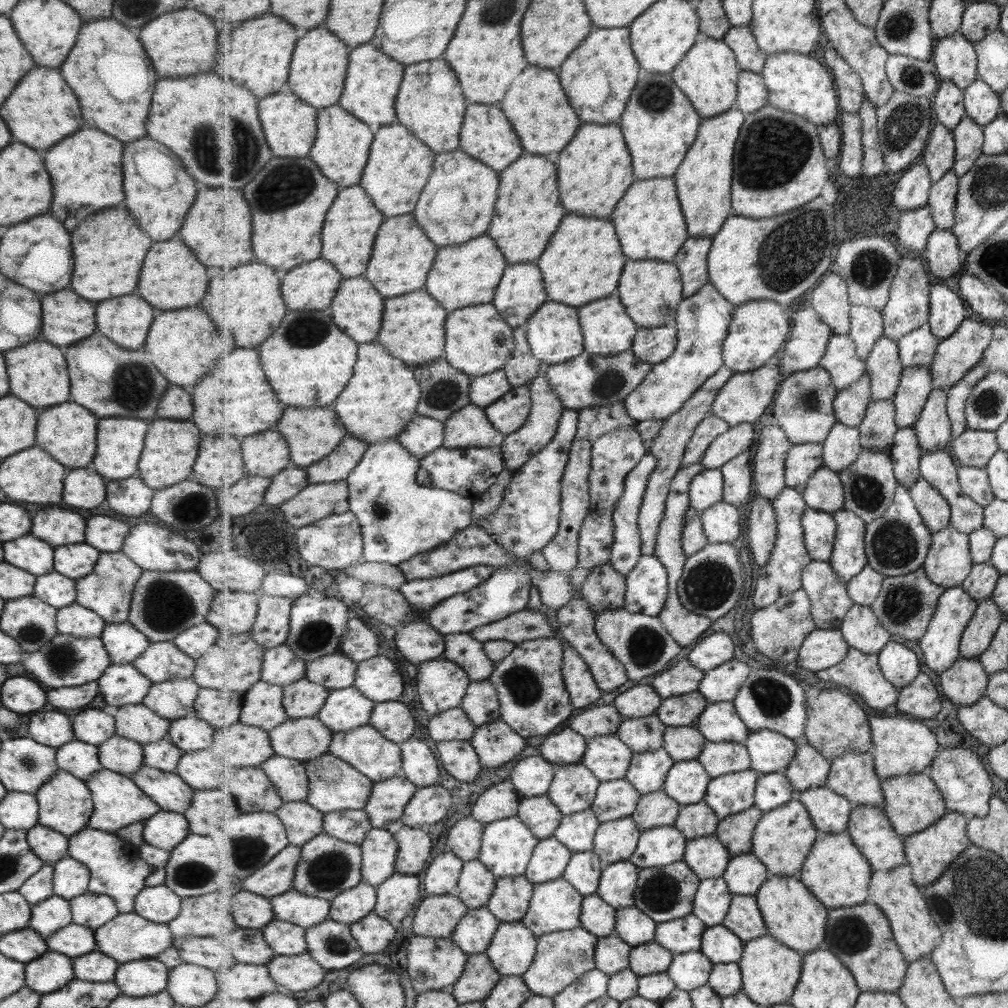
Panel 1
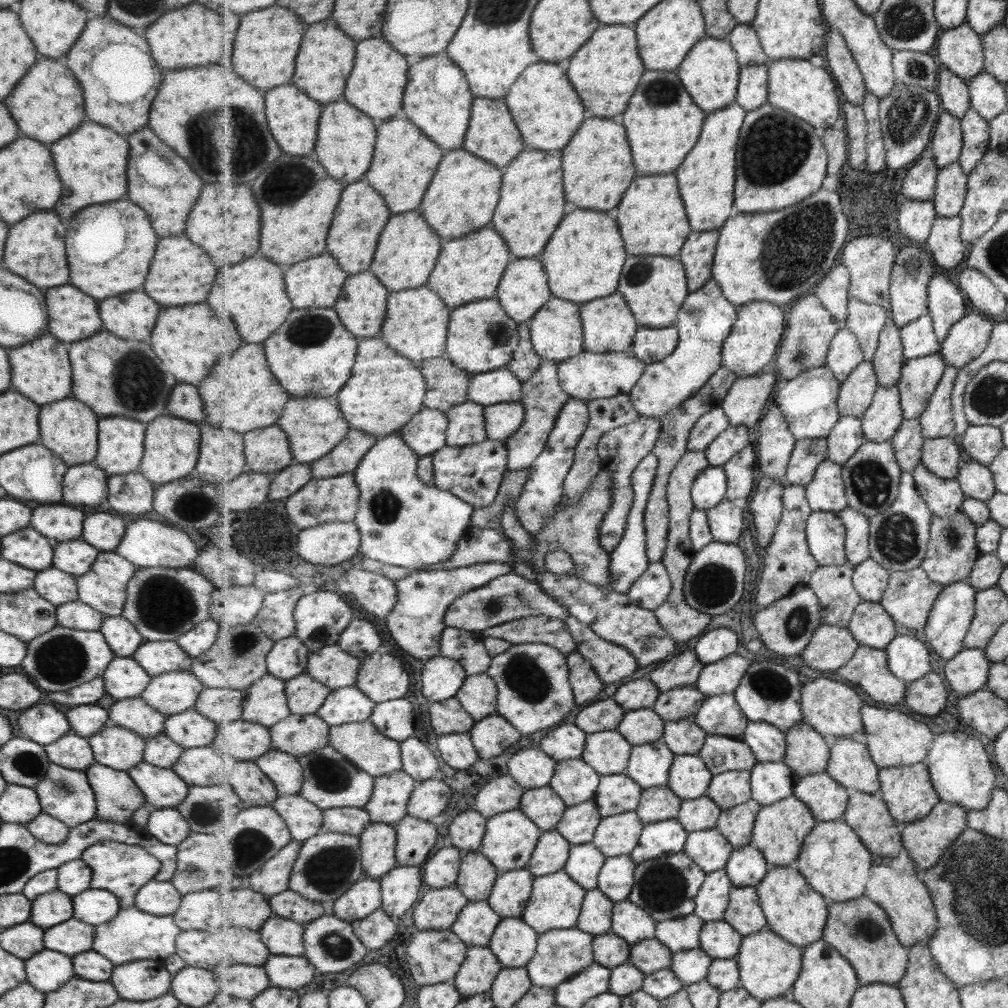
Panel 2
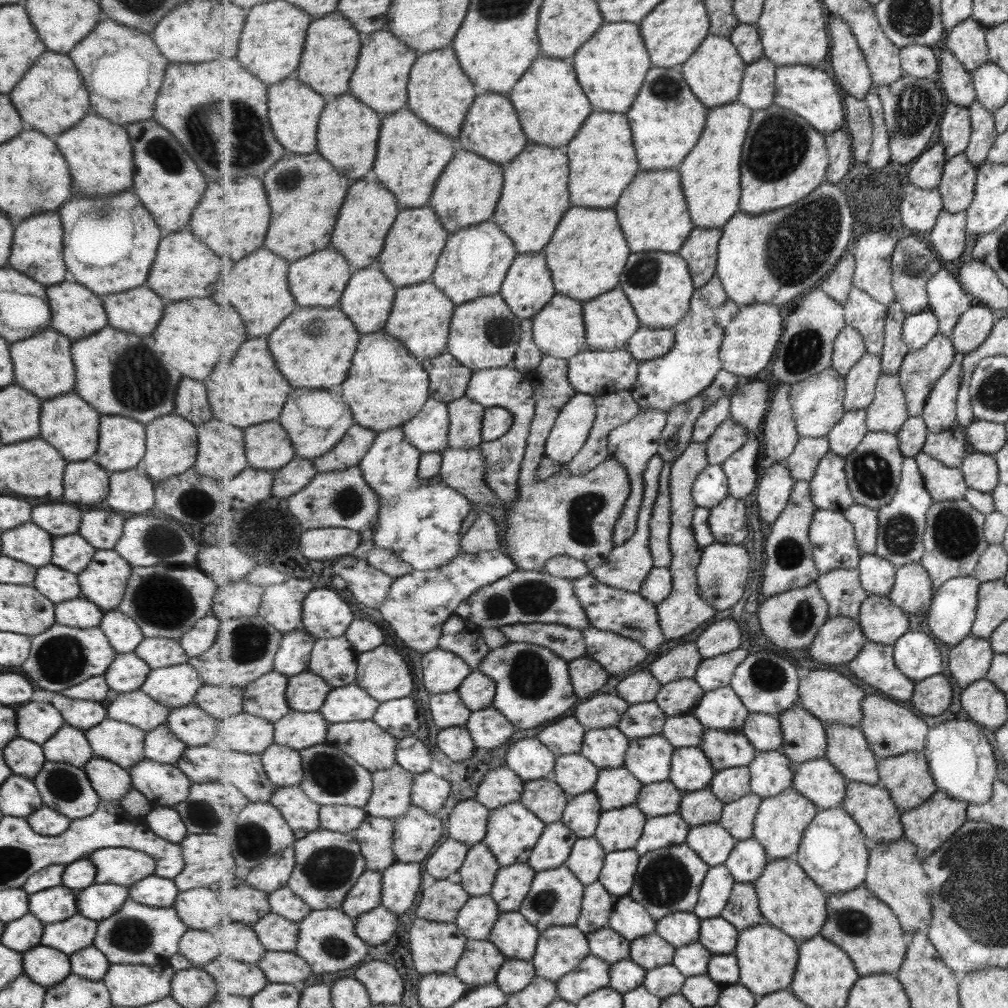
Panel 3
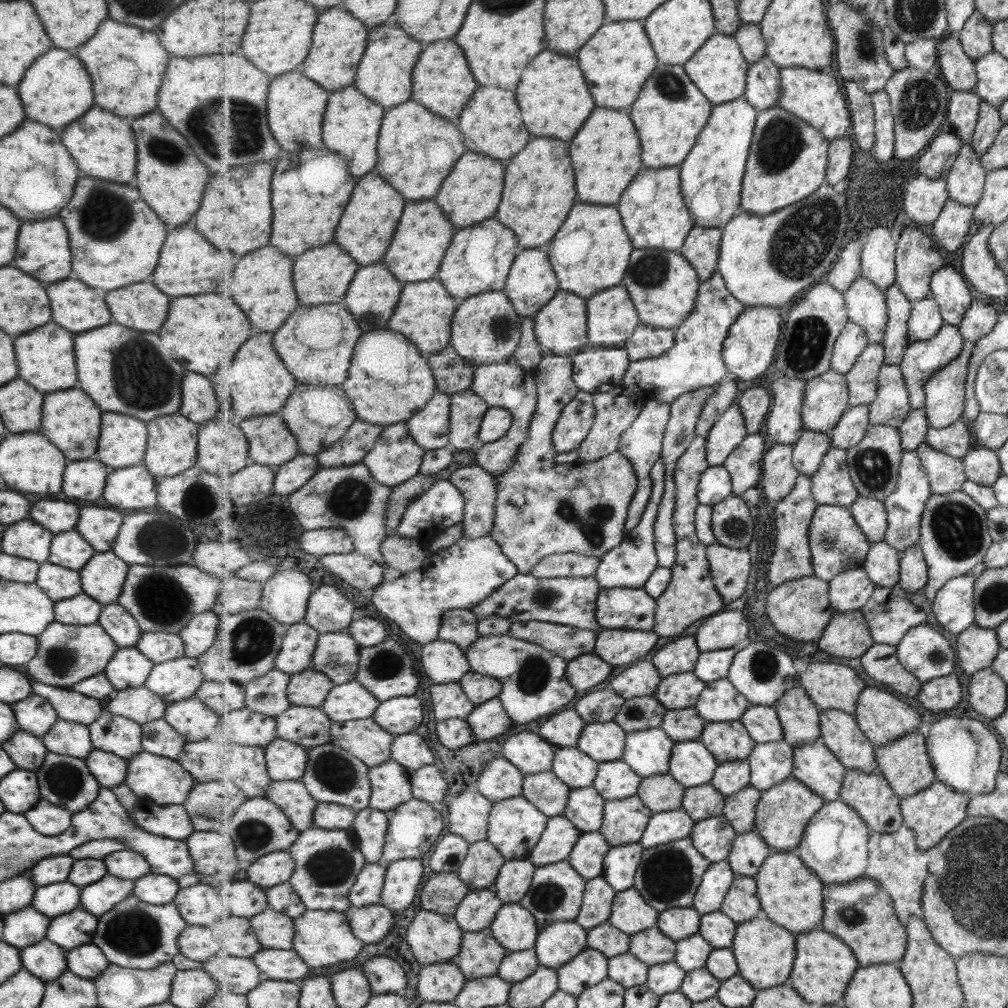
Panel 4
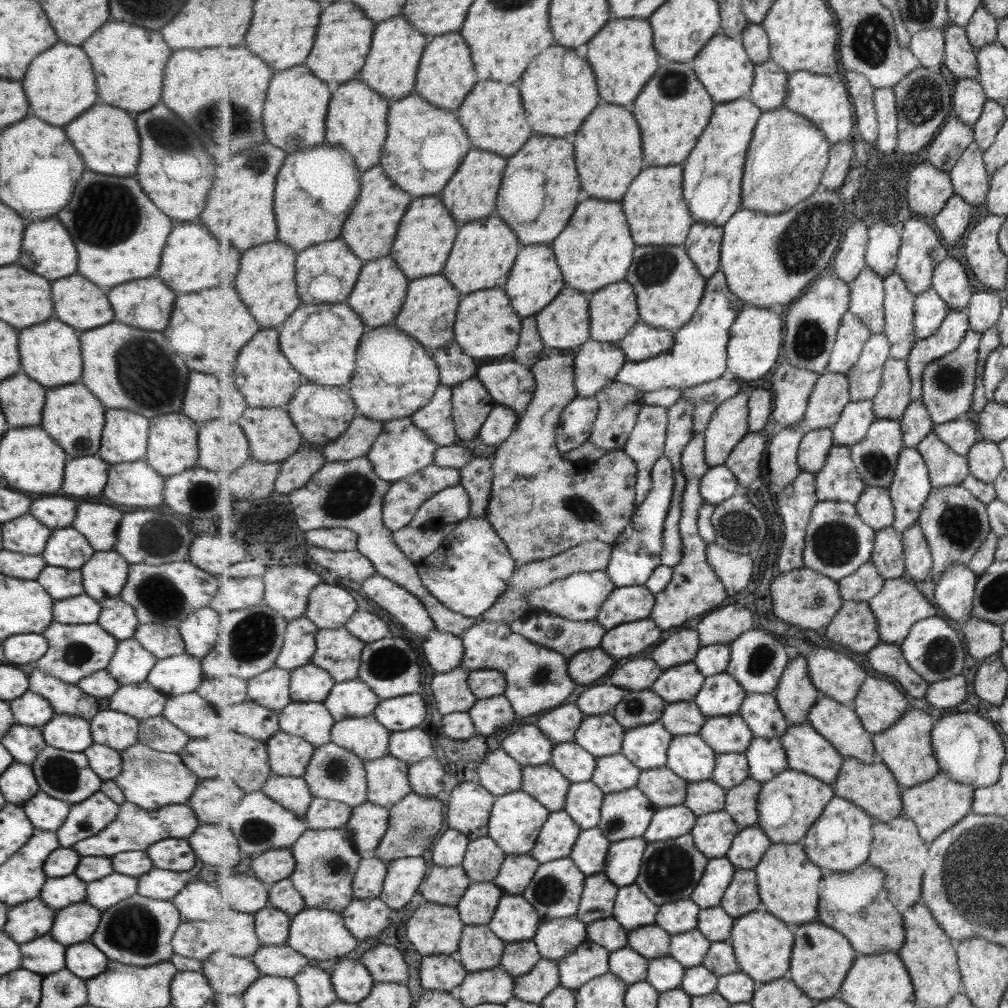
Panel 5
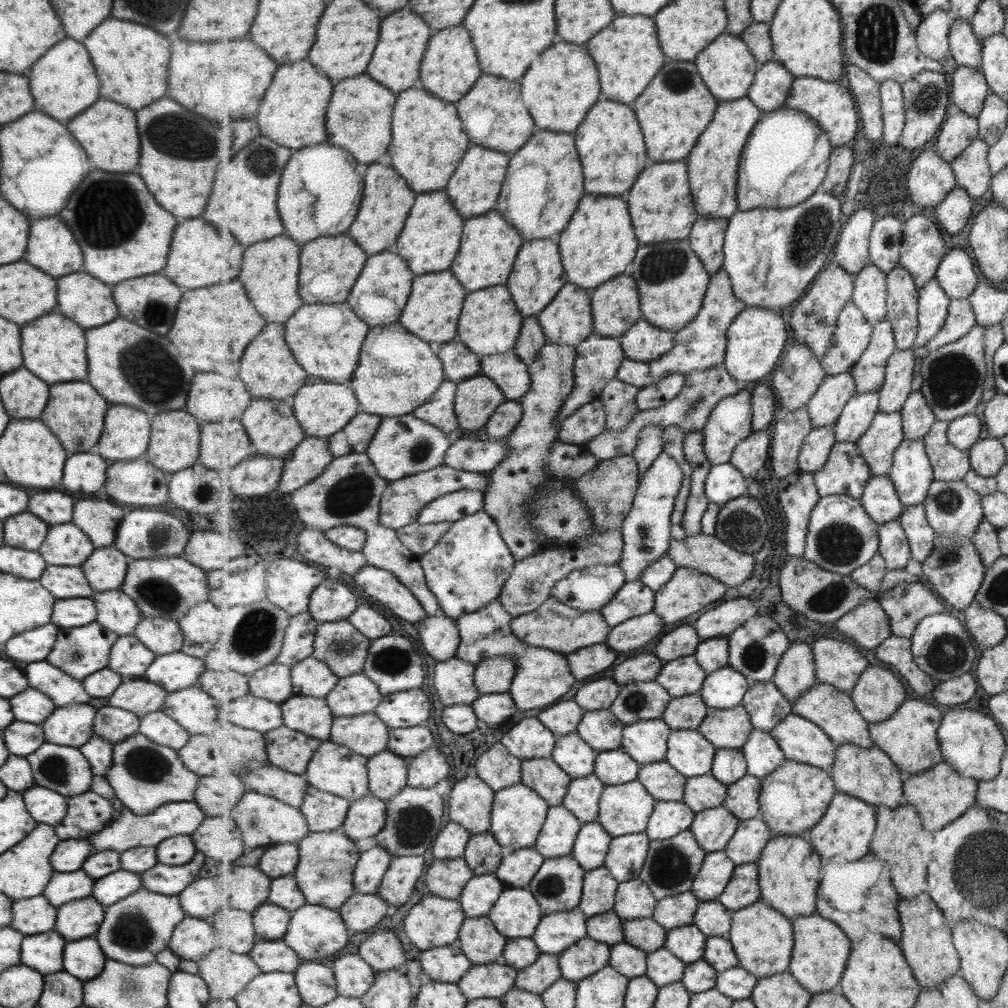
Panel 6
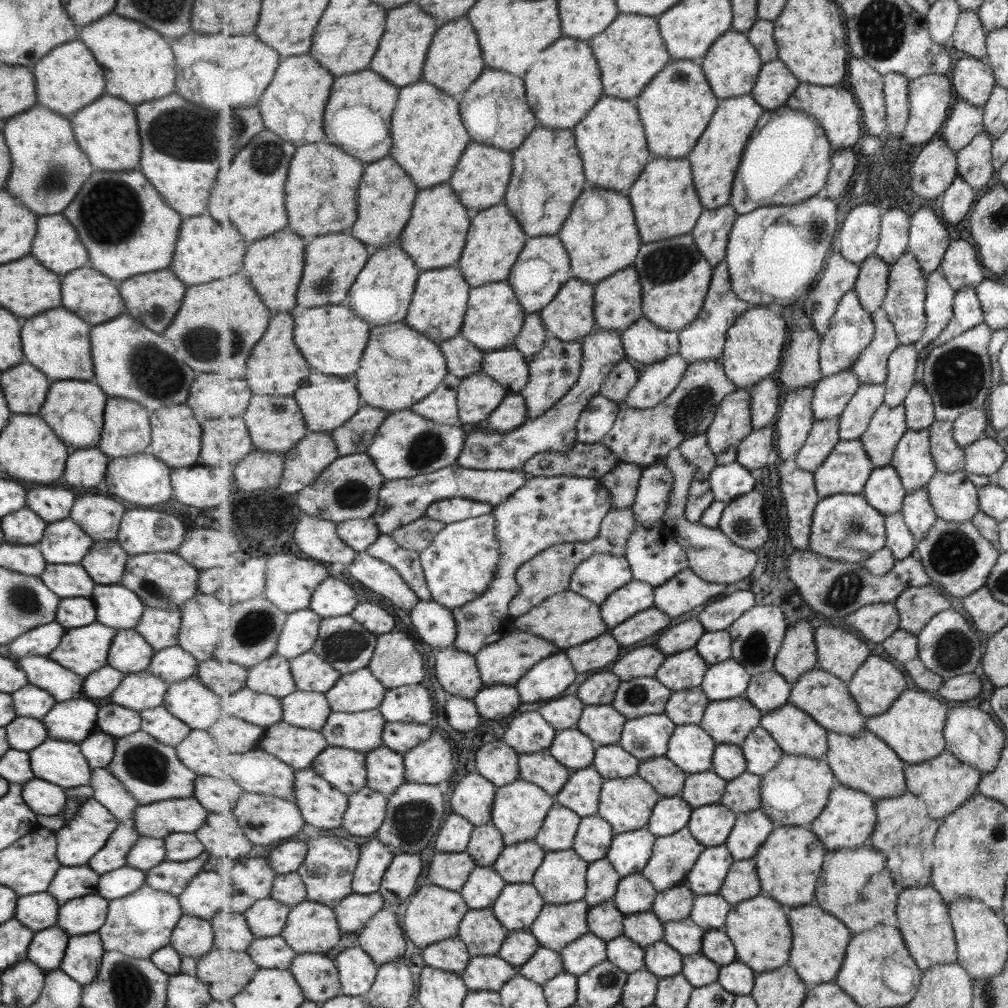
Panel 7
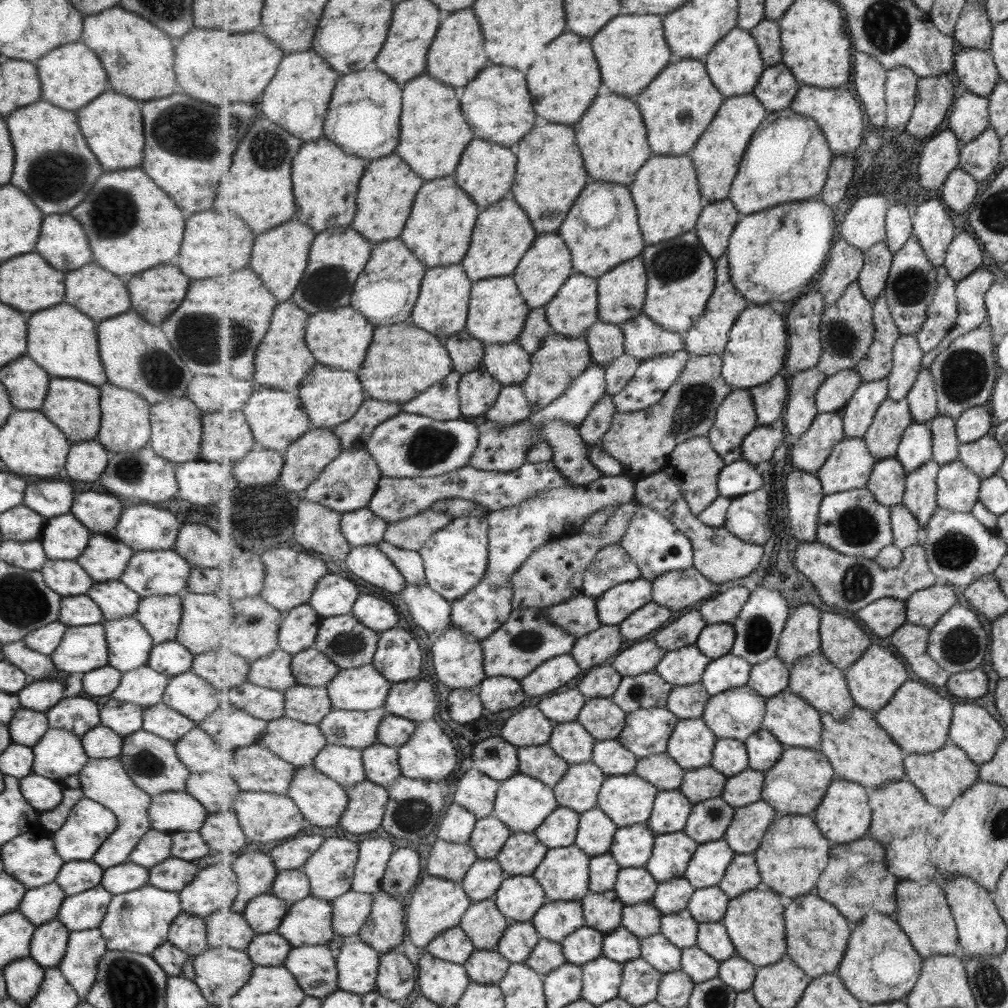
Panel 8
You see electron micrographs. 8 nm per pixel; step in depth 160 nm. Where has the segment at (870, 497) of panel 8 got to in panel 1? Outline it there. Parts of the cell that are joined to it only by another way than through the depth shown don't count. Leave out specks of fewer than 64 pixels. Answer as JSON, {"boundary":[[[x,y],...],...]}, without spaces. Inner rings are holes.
{"boundary":[[[809,507],[804,512],[802,525],[810,556],[814,561],[831,562],[838,534],[838,521],[834,515]]]}

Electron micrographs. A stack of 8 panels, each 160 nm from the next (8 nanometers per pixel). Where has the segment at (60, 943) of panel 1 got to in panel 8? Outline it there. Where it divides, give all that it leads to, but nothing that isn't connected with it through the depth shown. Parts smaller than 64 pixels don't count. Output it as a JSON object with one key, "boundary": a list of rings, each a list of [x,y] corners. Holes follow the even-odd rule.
{"boundary":[[[100,884],[95,888],[65,897],[57,911],[56,920],[67,932],[79,932],[98,928],[112,894]]]}

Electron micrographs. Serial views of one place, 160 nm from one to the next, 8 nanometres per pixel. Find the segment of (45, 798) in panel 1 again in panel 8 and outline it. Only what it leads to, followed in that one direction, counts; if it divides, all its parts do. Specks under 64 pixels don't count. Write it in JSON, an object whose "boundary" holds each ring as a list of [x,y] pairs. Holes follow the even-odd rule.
{"boundary":[[[48,728],[31,750],[32,772],[53,781],[78,776],[88,761],[80,737],[61,728]]]}

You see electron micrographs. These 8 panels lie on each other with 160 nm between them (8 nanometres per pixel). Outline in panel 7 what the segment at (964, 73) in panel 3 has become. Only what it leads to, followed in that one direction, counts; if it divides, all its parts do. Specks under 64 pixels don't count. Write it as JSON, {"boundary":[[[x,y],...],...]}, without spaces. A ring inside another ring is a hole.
{"boundary":[[[965,10],[959,15],[951,45],[959,54],[986,60],[988,35],[978,11]]]}

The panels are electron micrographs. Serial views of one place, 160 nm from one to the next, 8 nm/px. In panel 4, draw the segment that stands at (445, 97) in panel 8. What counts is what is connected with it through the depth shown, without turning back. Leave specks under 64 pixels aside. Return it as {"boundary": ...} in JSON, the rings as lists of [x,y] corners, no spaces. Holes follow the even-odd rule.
{"boundary":[[[409,100],[386,109],[378,142],[377,172],[385,180],[391,180],[391,184],[395,184],[395,188],[399,188],[399,192],[403,192],[407,200],[435,198],[441,190],[443,180],[451,174],[453,164],[467,152],[466,144],[463,144],[464,135],[459,130],[459,126],[447,122],[438,113],[431,112],[431,109],[419,101]],[[433,140],[441,140],[441,158],[449,158],[449,164],[439,170],[433,168],[429,160],[429,144]]]}

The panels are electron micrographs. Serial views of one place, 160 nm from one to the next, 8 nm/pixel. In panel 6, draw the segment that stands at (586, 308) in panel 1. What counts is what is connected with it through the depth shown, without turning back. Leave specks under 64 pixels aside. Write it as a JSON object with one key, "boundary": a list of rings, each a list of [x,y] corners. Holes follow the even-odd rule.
{"boundary":[[[617,276],[608,280],[601,287],[592,290],[592,308],[594,313],[594,330],[601,337],[611,337],[619,339],[639,319],[643,318],[640,304],[640,292],[638,282],[633,280],[633,276]]]}

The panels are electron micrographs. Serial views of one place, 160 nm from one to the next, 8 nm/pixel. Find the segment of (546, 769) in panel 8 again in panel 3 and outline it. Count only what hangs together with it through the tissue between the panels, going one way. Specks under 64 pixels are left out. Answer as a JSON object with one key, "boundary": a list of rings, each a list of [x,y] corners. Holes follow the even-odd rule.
{"boundary":[[[553,777],[526,781],[521,802],[547,824],[562,820],[569,803],[566,792]]]}

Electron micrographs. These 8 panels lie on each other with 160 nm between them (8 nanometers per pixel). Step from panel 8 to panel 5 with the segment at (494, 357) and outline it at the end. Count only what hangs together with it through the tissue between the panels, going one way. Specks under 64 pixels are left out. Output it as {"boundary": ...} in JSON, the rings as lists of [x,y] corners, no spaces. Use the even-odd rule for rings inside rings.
{"boundary":[[[486,361],[478,368],[479,380],[499,405],[514,408],[521,417],[534,398],[537,380],[530,367],[518,361]]]}

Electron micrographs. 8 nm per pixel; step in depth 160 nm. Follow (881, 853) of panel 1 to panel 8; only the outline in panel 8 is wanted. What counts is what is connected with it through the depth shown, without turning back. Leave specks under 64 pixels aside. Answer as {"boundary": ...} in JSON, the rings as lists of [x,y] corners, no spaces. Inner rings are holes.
{"boundary":[[[855,705],[845,720],[838,720],[830,712],[822,713],[822,719],[820,749],[834,765],[838,778],[855,781],[872,790],[907,777],[906,756],[910,755],[909,751],[898,745],[870,709]]]}

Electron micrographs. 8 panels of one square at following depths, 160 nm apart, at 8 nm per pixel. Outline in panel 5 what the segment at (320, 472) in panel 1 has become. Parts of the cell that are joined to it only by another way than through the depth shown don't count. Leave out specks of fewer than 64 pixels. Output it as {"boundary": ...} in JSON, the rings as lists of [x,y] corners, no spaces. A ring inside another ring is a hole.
{"boundary":[[[357,416],[351,426],[333,442],[321,448],[328,462],[341,462],[368,456],[378,436],[382,434],[384,421]]]}

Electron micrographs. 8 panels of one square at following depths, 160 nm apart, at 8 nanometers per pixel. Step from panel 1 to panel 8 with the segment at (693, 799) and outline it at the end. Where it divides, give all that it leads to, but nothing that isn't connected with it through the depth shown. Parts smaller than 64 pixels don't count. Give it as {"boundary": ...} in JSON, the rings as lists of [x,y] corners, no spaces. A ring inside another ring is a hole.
{"boundary":[[[702,718],[680,719],[668,743],[668,753],[686,770],[707,767],[714,759],[718,739]]]}

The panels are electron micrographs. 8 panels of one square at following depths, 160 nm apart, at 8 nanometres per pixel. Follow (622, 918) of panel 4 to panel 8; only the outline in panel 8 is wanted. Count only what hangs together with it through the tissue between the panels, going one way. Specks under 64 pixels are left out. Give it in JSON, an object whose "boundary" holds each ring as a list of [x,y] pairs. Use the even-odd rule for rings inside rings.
{"boundary":[[[646,867],[622,868],[614,889],[624,905],[633,906],[653,900],[659,883]]]}

